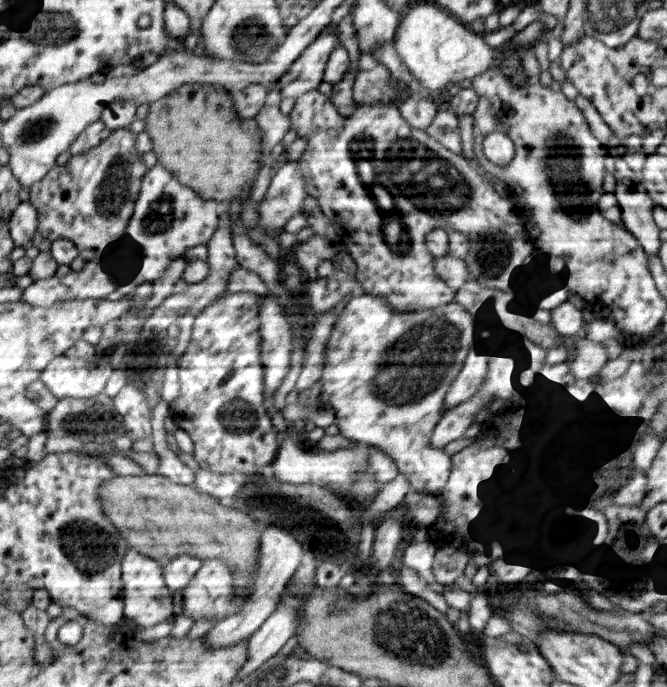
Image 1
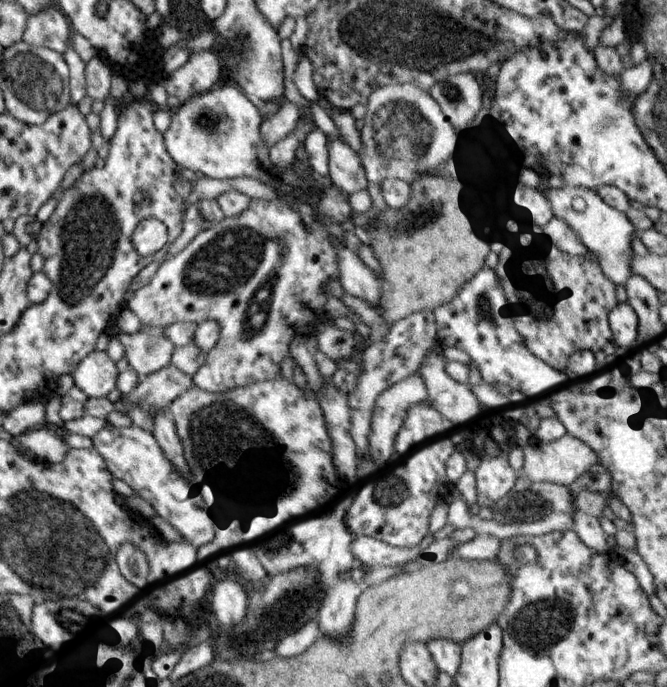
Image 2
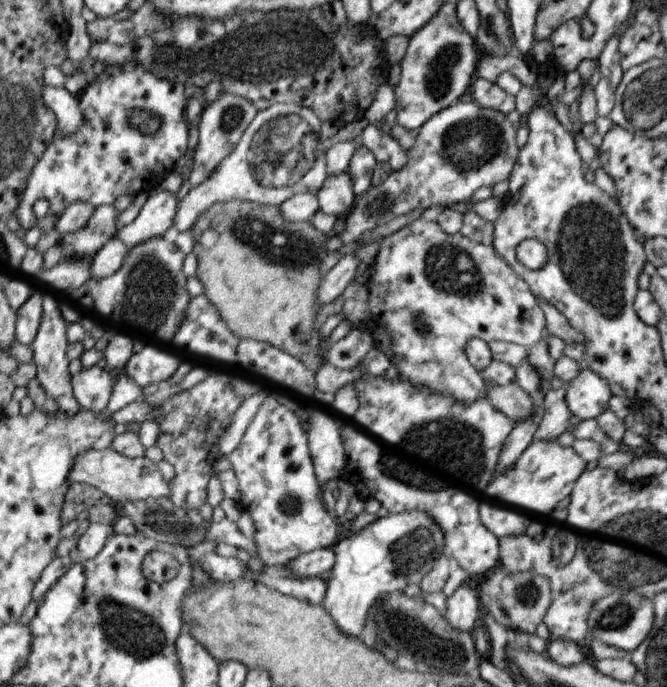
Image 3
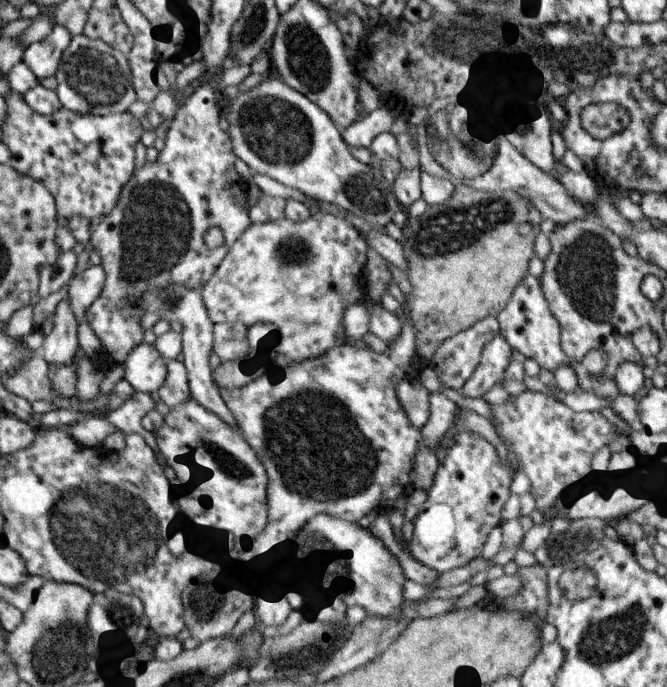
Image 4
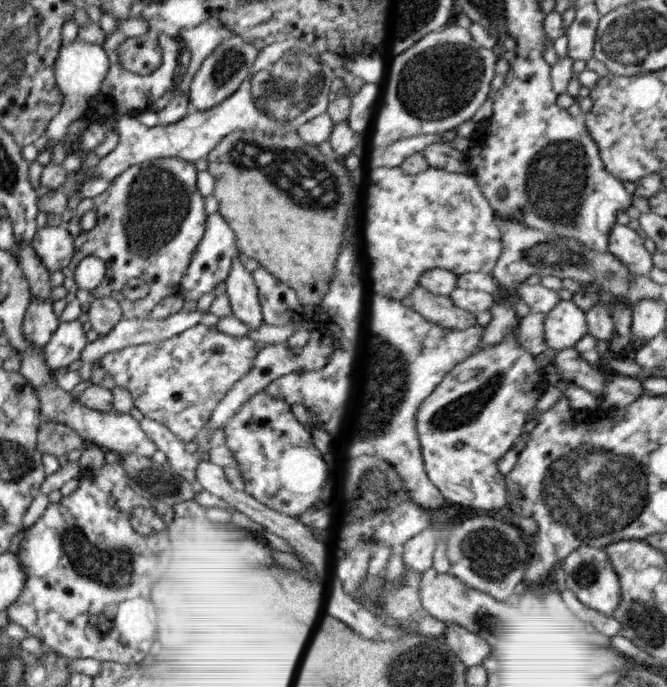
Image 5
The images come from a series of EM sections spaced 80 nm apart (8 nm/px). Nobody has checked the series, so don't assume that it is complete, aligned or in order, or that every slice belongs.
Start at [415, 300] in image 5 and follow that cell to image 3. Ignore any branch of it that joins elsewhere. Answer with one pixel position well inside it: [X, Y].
[510, 401]

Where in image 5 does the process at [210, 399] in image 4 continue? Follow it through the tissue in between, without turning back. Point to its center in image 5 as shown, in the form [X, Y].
[524, 252]

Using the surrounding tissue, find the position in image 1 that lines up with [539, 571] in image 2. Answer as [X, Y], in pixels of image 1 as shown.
[91, 490]

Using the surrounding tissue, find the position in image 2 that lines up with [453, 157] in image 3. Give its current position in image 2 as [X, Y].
[228, 139]

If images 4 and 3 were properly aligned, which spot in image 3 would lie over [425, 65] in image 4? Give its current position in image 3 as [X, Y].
[326, 76]

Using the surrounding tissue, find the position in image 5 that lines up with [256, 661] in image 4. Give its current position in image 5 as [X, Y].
[427, 610]

